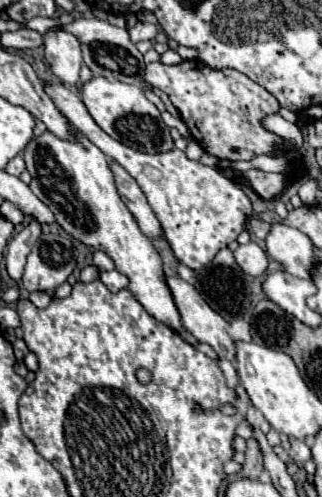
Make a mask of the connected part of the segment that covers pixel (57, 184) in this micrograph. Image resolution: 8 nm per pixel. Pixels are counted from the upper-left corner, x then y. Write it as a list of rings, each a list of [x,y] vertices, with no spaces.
[[[51,132],[35,138],[27,144],[23,160],[31,174],[31,192],[49,206],[55,214],[55,222],[77,242],[87,244],[93,250],[103,250],[115,264],[115,270],[129,278],[127,288],[135,300],[159,322],[173,330],[181,330],[181,316],[175,306],[173,294],[165,282],[163,262],[153,242],[139,230],[135,216],[129,212],[121,200],[113,174],[109,170],[107,156],[91,144],[81,132],[77,132],[77,142],[59,140]]]

